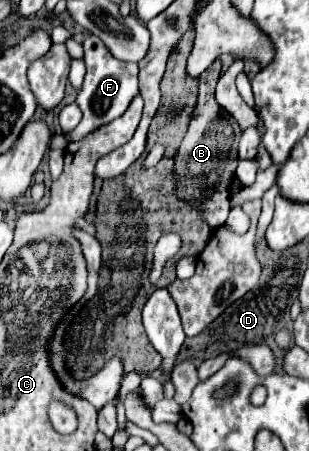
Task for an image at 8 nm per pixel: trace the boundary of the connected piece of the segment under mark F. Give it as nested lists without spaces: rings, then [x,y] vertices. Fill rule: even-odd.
[[[89,36],[83,42],[83,50],[85,50],[83,60],[85,60],[87,72],[85,72],[83,86],[81,86],[77,100],[75,100],[83,112],[83,118],[75,130],[65,134],[67,140],[79,140],[85,134],[89,134],[89,132],[105,126],[107,122],[119,118],[127,110],[133,96],[139,92],[139,88],[137,88],[137,64],[135,62],[117,60],[97,36]]]

